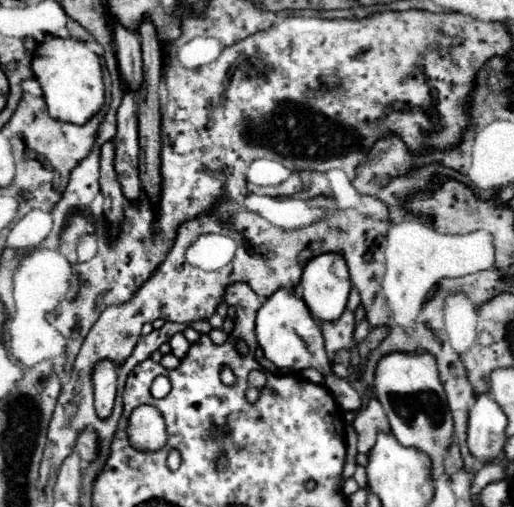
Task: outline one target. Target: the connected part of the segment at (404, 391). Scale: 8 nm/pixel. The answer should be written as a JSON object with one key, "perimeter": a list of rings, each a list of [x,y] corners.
{"perimeter":[[[394,351],[384,355],[376,365],[372,395],[382,403],[398,443],[428,453],[432,459],[432,477],[438,479],[442,473],[442,455],[452,443],[452,415],[436,357],[428,351]]]}

